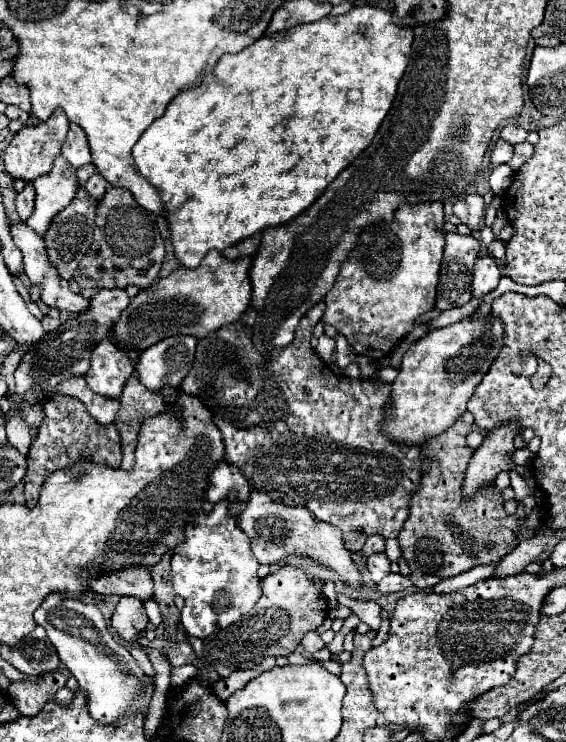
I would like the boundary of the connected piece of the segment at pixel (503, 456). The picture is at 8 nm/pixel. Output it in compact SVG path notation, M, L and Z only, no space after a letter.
M514 418L484 436L482 446L474 452L466 470L466 478L464 478L466 496L474 496L476 490L480 490L482 486L488 486L502 470L513 469L522 477L530 472L526 466L512 463L512 454L516 450L514 438L520 434L518 426L520 424Z

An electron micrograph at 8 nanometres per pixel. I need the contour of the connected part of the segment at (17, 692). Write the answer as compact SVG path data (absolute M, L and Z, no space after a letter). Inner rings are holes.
M52 672L44 674L42 682L10 682L8 694L22 716L36 716L64 684L66 676L60 672Z

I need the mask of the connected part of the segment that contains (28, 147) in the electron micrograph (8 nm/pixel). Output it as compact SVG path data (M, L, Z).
M56 110L52 114L52 118L48 122L40 122L36 126L28 126L28 128L22 128L10 142L10 146L6 148L6 156L4 156L4 166L6 166L6 172L12 176L12 178L18 178L18 180L26 180L26 182L32 182L36 180L38 176L44 176L50 172L52 168L52 162L54 158L60 154L60 148L62 148L62 142L68 134L68 118L62 110Z

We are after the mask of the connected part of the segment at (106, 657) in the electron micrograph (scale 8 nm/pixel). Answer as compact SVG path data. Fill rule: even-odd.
M46 596L34 612L34 620L44 626L50 642L58 646L62 664L88 694L88 710L94 720L112 724L126 712L148 712L154 682L140 670L130 652L114 640L102 612L94 604L84 604L70 596Z

